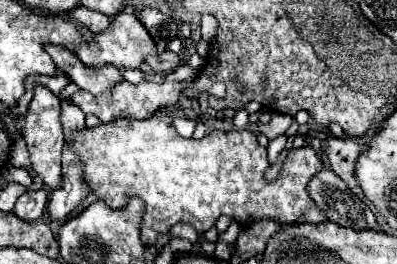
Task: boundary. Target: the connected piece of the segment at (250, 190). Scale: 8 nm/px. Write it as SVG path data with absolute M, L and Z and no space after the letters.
M165 111L153 113L151 119L117 119L109 123L99 123L91 129L83 129L71 141L73 151L81 157L83 177L89 189L109 207L121 209L127 197L139 197L145 203L145 215L141 221L141 241L143 245L153 247L159 233L169 231L175 223L185 221L191 223L199 233L209 231L221 215L229 215L237 219L241 225L249 225L257 219L271 217L283 223L321 223L327 217L319 211L319 207L307 195L307 183L311 177L323 169L319 157L311 147L291 149L279 177L275 181L265 181L265 171L269 167L267 149L257 143L257 137L245 131L213 131L205 135L201 141L181 137L171 125L171 117Z

